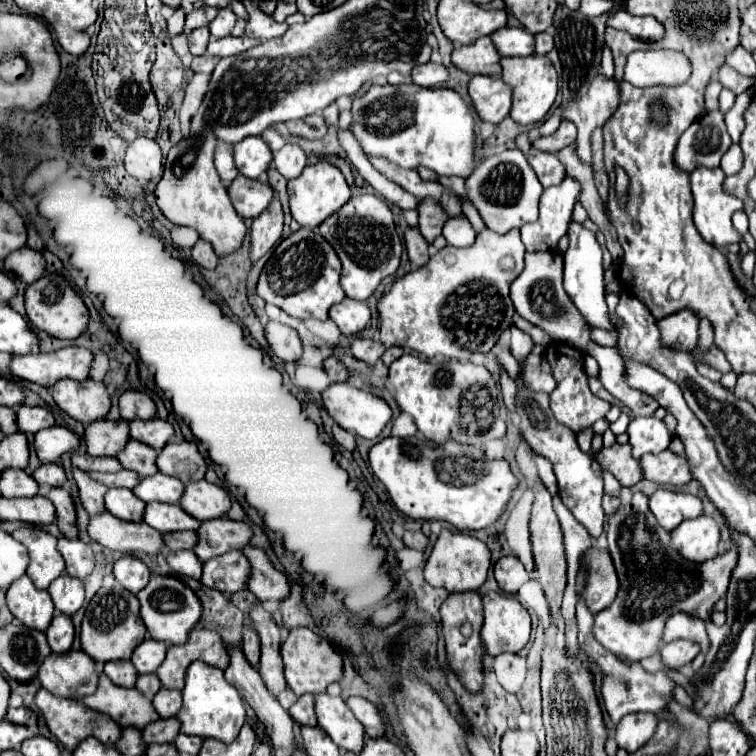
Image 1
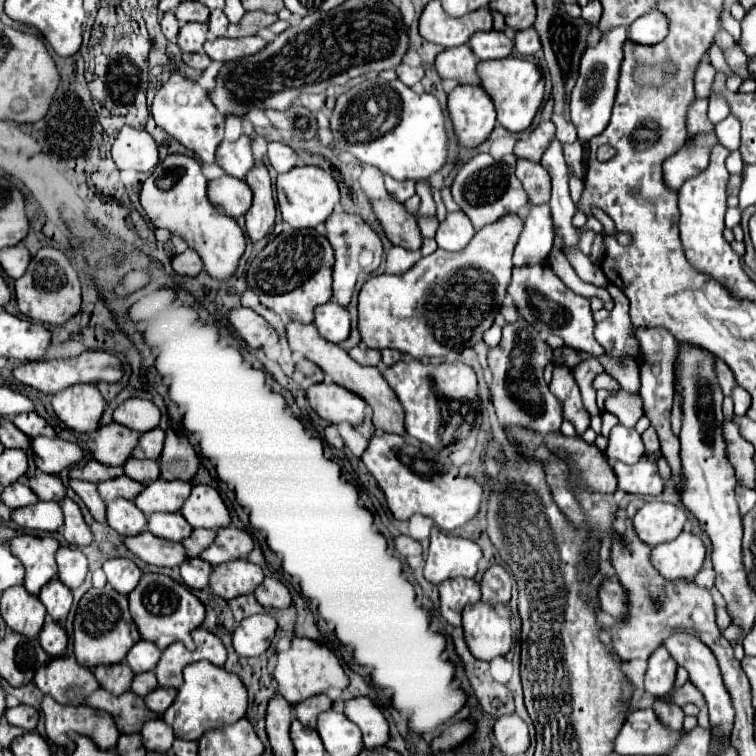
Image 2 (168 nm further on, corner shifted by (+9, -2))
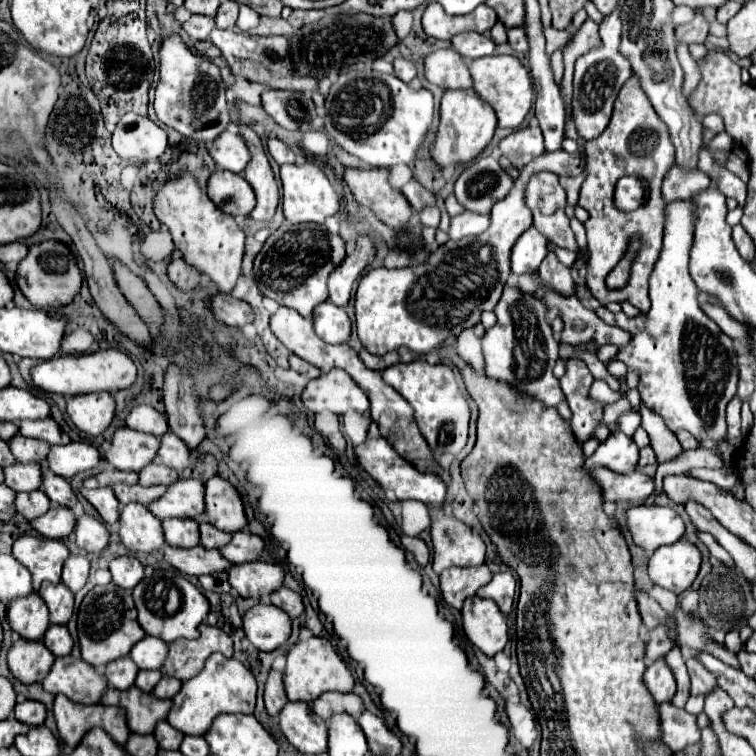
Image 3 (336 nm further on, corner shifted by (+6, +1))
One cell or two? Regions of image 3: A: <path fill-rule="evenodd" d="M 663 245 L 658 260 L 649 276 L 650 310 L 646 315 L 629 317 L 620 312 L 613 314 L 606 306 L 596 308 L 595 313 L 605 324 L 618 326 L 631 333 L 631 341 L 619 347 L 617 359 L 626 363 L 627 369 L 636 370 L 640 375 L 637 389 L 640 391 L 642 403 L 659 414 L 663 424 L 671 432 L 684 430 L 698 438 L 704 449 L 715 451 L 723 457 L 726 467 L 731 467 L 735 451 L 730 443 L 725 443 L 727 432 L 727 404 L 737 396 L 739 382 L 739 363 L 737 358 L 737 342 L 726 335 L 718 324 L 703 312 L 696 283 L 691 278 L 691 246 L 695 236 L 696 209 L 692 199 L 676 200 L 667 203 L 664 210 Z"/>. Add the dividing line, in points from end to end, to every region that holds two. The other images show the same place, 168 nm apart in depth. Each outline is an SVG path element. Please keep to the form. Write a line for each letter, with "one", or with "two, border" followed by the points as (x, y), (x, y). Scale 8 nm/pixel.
A: one

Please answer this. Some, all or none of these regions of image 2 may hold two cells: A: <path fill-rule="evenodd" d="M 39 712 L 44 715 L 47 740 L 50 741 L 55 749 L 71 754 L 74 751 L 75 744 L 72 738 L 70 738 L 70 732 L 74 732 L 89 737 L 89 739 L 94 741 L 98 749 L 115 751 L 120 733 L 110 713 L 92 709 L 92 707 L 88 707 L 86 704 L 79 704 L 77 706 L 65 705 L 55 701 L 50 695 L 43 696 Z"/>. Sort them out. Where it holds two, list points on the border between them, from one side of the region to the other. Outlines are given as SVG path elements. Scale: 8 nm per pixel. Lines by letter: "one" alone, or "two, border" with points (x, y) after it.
A: one

